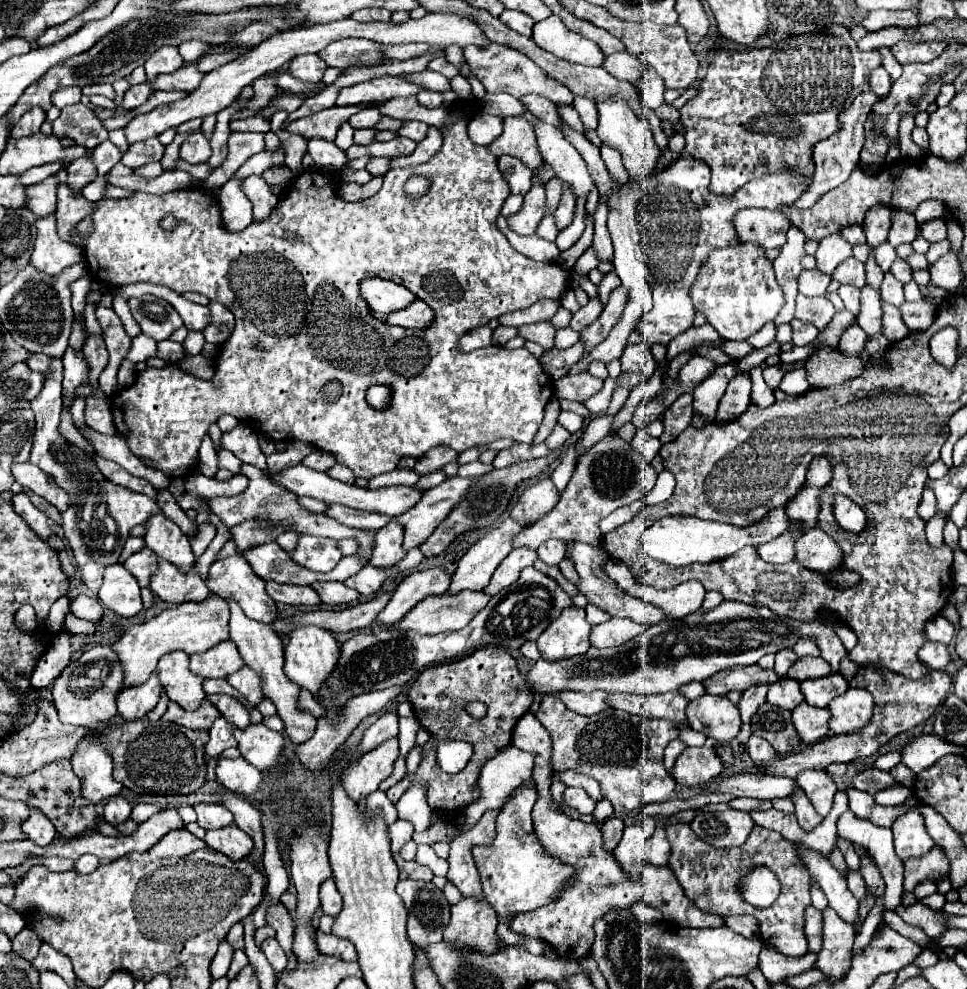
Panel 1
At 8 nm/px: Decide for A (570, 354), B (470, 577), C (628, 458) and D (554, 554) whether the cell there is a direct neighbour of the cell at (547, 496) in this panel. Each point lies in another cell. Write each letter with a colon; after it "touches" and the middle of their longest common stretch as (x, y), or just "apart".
A: apart
B: touches (517, 520)
C: touches (544, 514)
D: apart

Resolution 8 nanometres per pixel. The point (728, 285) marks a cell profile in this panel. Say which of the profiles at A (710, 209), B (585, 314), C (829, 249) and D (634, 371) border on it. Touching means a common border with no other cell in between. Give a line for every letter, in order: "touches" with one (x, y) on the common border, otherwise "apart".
A: touches (700, 270)
B: apart
C: apart
D: apart

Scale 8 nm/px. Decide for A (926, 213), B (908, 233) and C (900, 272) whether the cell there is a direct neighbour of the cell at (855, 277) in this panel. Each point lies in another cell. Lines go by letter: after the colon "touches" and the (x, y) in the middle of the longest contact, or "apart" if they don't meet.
A: apart
B: apart
C: apart

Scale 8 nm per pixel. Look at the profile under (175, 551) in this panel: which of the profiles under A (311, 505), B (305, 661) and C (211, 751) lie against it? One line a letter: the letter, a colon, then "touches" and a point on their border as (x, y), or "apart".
A: apart
B: apart
C: apart

